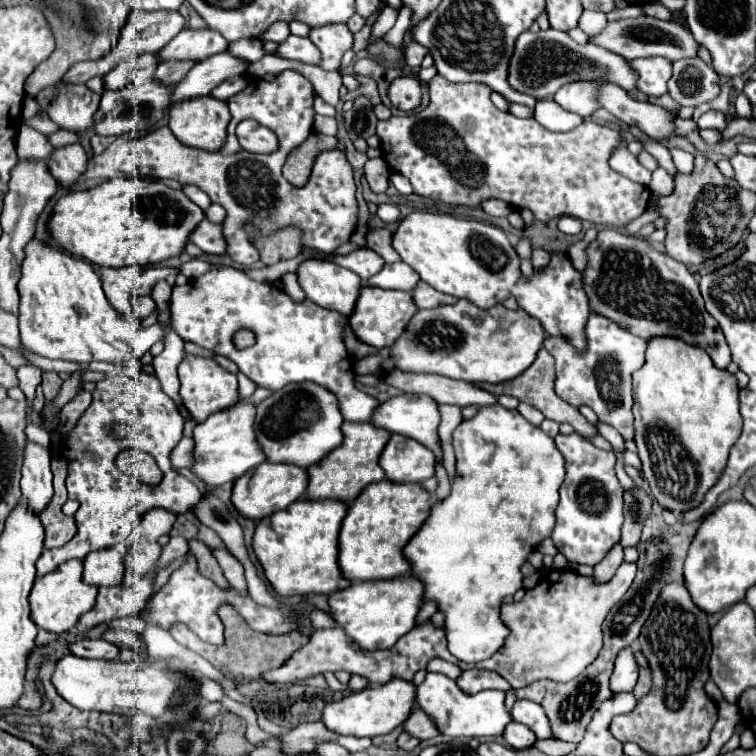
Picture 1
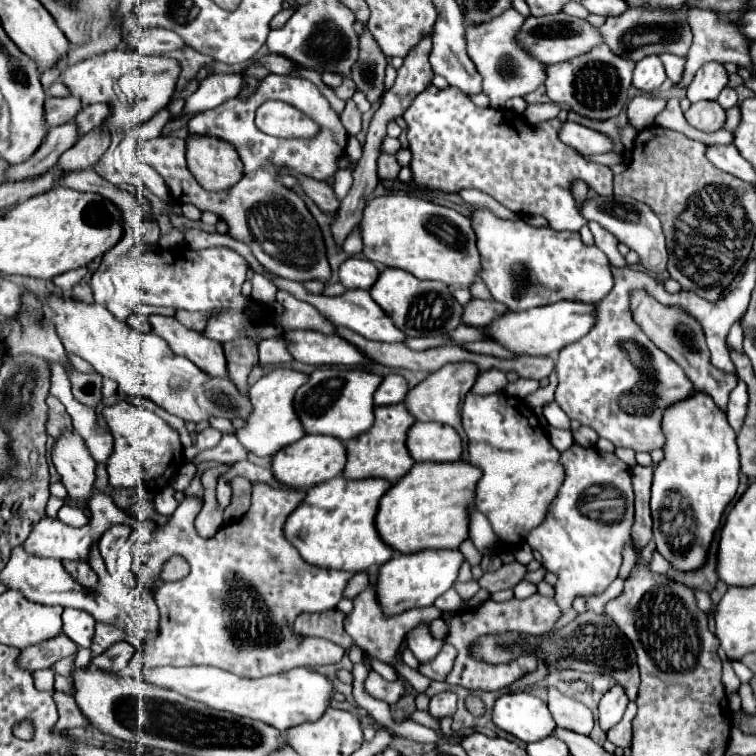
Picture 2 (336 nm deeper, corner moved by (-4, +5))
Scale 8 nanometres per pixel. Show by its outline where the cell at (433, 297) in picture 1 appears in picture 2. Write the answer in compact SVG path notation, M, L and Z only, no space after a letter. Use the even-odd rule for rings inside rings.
M472 297L470 303L464 305L464 313L462 313L462 323L470 325L470 327L486 327L490 325L496 317L500 317L502 313L506 313L508 309L498 303L498 301L484 301L484 299L476 299Z

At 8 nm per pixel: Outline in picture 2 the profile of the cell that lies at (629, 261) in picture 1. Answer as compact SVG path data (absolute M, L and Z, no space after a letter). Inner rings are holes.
M644 289L630 291L630 309L632 309L634 321L642 327L642 331L646 333L646 337L658 349L662 349L664 353L668 353L684 369L686 377L694 383L694 389L710 393L710 397L718 403L718 407L726 409L728 395L736 387L738 375L736 373L726 373L726 371L722 371L722 369L718 369L718 367L712 365L712 361L710 361L710 349L706 345L706 337L704 337L702 325L690 313L686 313L682 307L678 307L678 305L662 305L660 301L656 301Z

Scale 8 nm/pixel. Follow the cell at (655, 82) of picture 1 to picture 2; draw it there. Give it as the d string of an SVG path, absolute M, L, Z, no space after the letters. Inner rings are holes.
M648 55L648 57L644 57L636 63L634 79L632 79L632 85L636 89L640 89L640 87L660 87L664 81L666 81L666 73L664 73L664 65L662 65L660 57Z

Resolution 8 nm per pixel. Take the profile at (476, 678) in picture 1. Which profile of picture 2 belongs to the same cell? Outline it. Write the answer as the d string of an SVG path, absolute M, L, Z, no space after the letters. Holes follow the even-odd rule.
M442 691L442 693L438 693L438 695L434 695L434 697L430 699L430 709L428 709L428 711L430 711L436 719L446 717L446 715L452 715L452 713L456 711L456 701L458 701L456 693L452 693L452 691Z

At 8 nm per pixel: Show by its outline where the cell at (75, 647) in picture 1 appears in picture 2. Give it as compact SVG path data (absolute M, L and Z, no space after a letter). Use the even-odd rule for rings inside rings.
M120 641L120 643L114 643L112 647L108 647L104 653L92 657L92 665L96 669L108 671L108 673L118 673L128 665L128 659L132 653L134 653L134 647L126 641Z

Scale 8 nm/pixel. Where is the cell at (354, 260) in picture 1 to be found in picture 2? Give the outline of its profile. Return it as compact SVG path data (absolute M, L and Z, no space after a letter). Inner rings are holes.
M350 257L340 267L340 283L346 289L370 289L376 279L376 265L364 257Z

